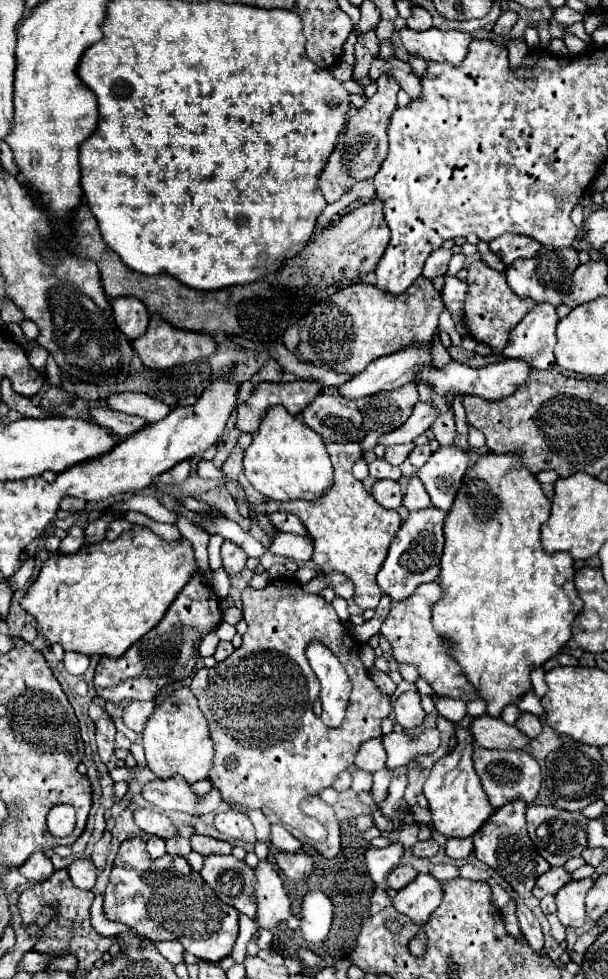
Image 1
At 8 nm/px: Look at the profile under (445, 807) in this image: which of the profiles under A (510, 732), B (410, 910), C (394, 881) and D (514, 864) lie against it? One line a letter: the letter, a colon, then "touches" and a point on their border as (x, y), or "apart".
A: touches (471, 735)
B: apart
C: apart
D: touches (484, 823)

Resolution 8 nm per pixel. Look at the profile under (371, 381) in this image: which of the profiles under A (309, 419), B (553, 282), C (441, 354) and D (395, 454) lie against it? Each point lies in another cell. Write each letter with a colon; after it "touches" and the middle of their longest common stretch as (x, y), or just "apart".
A: touches (346, 397)
B: apart
C: touches (431, 353)
D: apart

